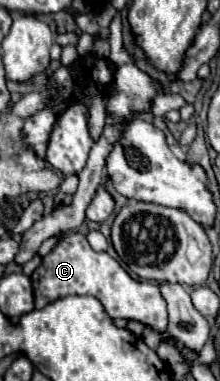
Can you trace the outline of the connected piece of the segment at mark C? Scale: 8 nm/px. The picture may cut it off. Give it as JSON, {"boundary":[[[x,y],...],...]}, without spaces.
{"boundary":[[[69,232],[63,234],[55,248],[43,258],[39,268],[33,272],[33,294],[35,294],[35,308],[43,308],[45,304],[69,296],[69,294],[89,294],[101,300],[105,306],[105,312],[111,318],[125,318],[125,320],[137,320],[141,324],[147,324],[155,330],[165,330],[167,326],[167,308],[165,300],[161,298],[159,286],[153,282],[137,282],[133,280],[123,266],[111,258],[107,252],[95,252],[85,234],[81,232]]]}

